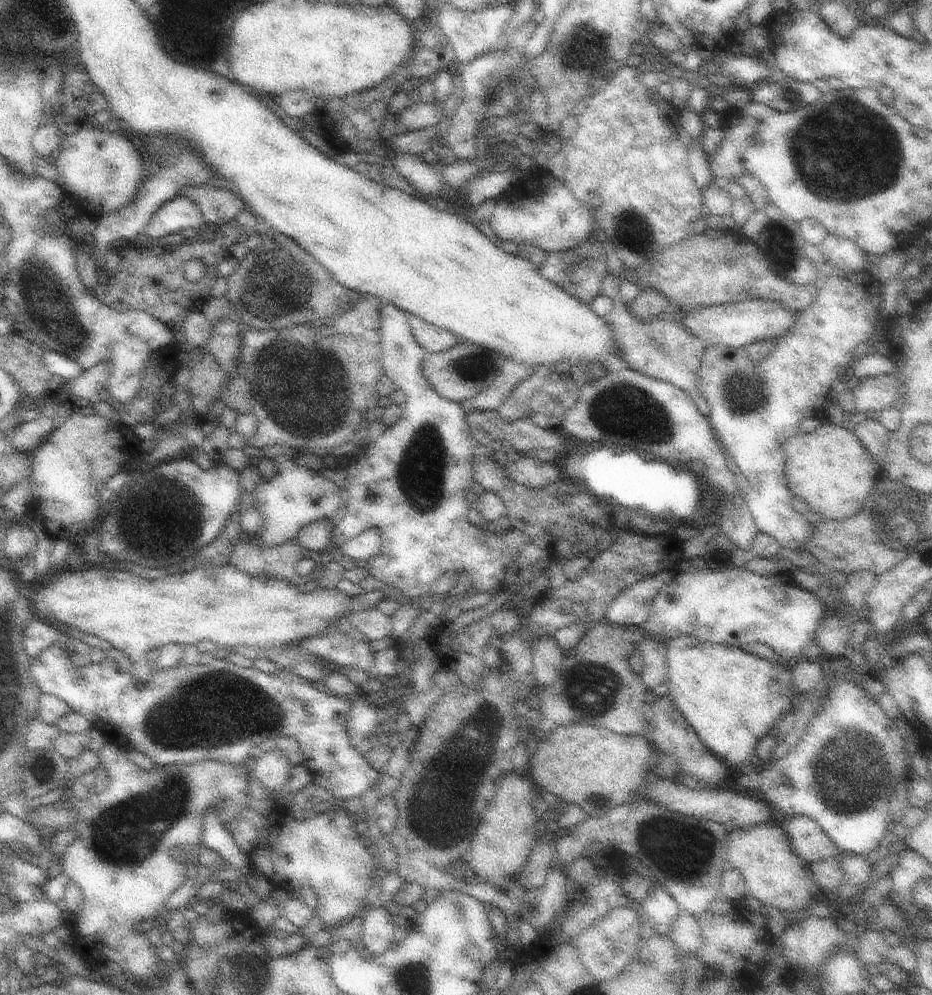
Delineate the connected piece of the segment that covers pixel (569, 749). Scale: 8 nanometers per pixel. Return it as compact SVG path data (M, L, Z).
M569 724L555 728L545 740L531 742L531 758L527 766L527 774L539 792L549 792L565 804L579 806L587 816L603 816L617 806L631 804L631 796L649 776L649 760L653 756L653 746L647 736L621 736L611 730L603 730L601 726L587 724Z

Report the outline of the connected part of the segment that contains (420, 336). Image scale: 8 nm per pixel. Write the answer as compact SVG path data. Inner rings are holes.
M407 316L407 326L411 328L415 342L423 348L425 354L441 354L459 342L459 338L455 334L451 334L443 328L431 326L417 316Z

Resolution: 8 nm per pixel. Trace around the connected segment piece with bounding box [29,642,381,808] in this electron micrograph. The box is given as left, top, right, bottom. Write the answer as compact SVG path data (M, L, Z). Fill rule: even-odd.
M57 642L41 654L37 654L37 658L29 658L29 676L41 694L59 698L73 710L57 722L59 732L87 734L91 728L95 728L95 712L101 724L105 724L107 714L107 724L125 742L129 742L133 750L147 754L155 766L195 764L205 760L221 760L231 762L233 766L241 766L251 762L251 752L259 746L259 742L287 736L297 740L297 746L303 754L303 766L309 770L313 784L333 794L341 808L345 808L345 804L351 798L359 798L365 790L379 790L381 774L365 762L363 750L355 750L347 736L347 718L351 712L351 702L339 696L321 694L311 686L313 682L297 676L287 668L281 668L279 674L265 674L257 668L235 666L217 656L207 666L177 664L163 672L155 670L149 682L145 682L145 686L137 686L137 682L133 682L131 678L129 656L123 650L109 648L99 664L87 664L79 668L73 666L73 662L67 658L63 650L63 644Z

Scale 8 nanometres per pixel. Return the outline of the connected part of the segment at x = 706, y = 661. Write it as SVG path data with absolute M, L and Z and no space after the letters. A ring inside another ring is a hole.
M673 636L673 638L667 638L665 640L665 662L667 662L667 684L665 686L669 688L669 696L675 702L677 710L681 712L681 716L685 718L685 722L695 730L697 738L701 738L701 742L711 750L711 754L717 756L721 762L725 762L733 770L733 774L739 774L745 764L749 764L751 760L757 760L757 758L753 758L753 754L755 754L755 748L757 748L759 738L763 738L765 734L775 734L775 728L777 728L779 720L783 718L783 714L789 714L791 712L791 700L797 694L797 690L793 686L793 680L791 680L791 672L785 670L781 664L761 660L755 654L747 652L745 648L733 648L729 644L723 644L723 642L721 644L713 644L713 642L697 640L693 636Z

